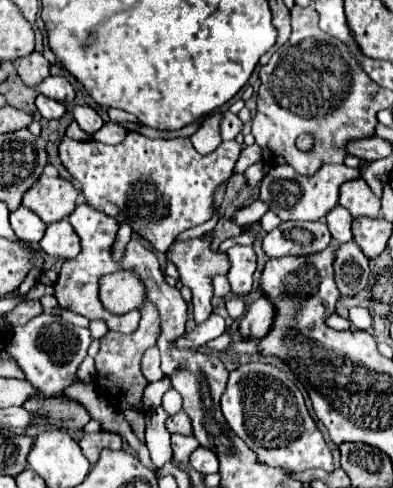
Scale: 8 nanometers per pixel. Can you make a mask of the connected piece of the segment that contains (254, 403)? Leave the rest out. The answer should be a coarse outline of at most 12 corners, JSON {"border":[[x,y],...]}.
{"border":[[274,365],[230,373],[222,413],[258,461],[332,471],[302,391]]}

